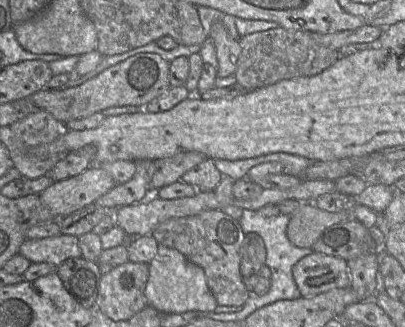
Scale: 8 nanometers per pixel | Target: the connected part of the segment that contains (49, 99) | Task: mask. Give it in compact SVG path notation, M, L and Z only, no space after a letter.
M137 53L80 85L57 89L45 88L29 98L38 109L49 112L62 123L83 119L111 107L142 107L171 87L168 80L169 64L156 53Z

